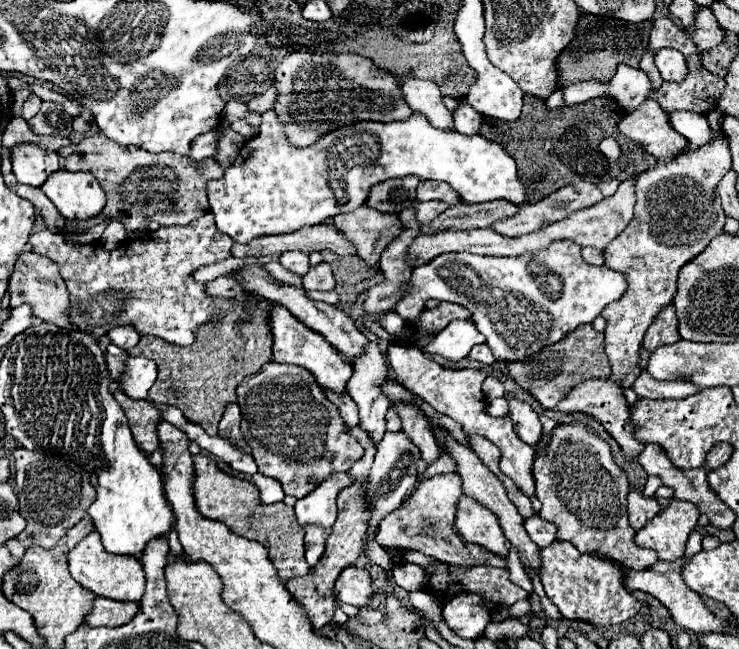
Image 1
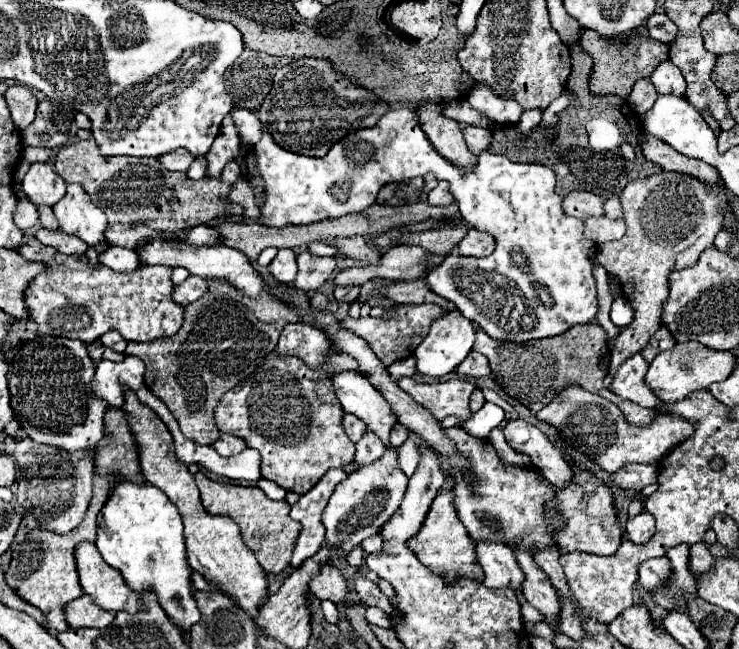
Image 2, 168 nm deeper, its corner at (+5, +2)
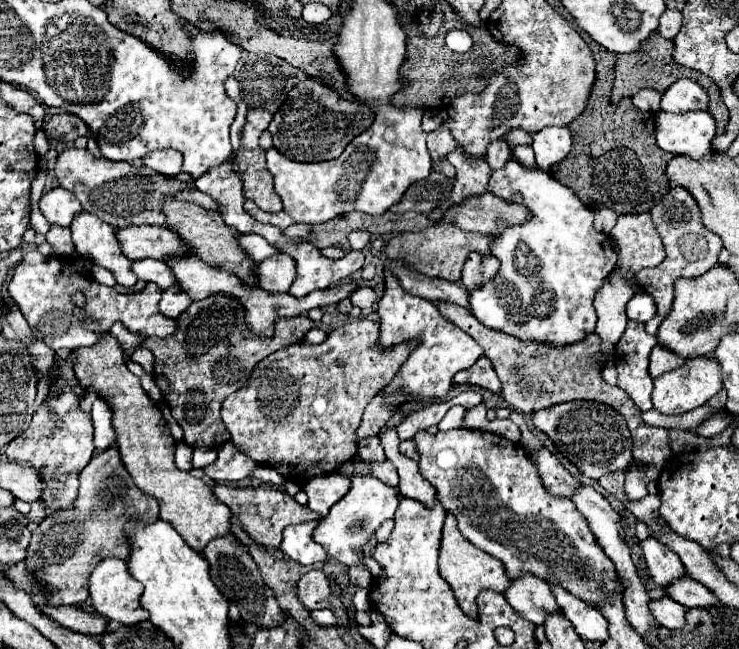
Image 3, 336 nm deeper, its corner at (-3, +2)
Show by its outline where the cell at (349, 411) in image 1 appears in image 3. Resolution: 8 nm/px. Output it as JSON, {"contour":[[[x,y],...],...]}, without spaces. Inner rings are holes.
{"contour":[[[368,436],[360,442],[358,454],[362,460],[384,460],[384,448],[378,436]]]}

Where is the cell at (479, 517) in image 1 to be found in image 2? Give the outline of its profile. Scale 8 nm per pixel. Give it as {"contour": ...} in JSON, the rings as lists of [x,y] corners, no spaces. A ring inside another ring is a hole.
{"contour":[[[478,542],[476,552],[486,574],[484,586],[522,590],[524,572],[520,570],[514,552],[508,546],[496,542]]]}

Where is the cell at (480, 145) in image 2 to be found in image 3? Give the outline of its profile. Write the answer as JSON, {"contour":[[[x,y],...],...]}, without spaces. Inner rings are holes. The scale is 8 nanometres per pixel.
{"contour":[[[504,140],[490,142],[484,158],[486,158],[486,162],[490,164],[492,170],[504,166],[504,162],[510,158],[510,146],[508,146],[508,142],[504,142]]]}

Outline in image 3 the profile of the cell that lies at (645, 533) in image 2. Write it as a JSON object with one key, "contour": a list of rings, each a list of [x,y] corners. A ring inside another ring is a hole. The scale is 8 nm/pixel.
{"contour":[[[648,536],[640,540],[640,548],[644,552],[650,576],[658,586],[666,586],[666,582],[672,582],[680,576],[684,576],[684,566],[680,558],[662,542],[658,542],[654,536]]]}

